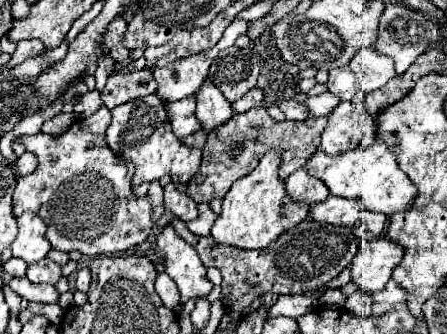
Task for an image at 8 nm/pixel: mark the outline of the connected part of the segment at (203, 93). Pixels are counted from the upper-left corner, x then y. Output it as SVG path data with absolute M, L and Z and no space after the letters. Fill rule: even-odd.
M207 79L197 97L197 117L203 123L203 131L209 133L215 127L223 125L227 119L233 117L233 109L231 103L223 97L223 93L219 91L217 85L213 85L211 79Z

